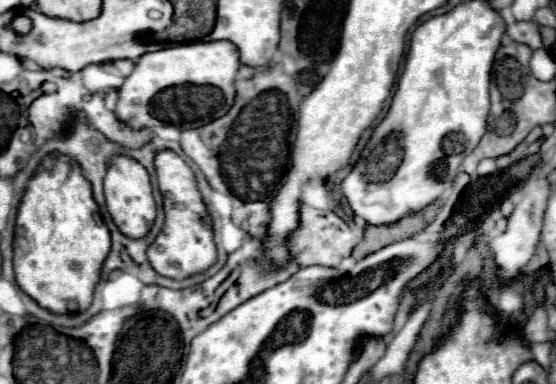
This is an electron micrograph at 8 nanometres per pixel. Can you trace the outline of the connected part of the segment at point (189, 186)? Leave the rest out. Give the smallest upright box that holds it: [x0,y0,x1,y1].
[148,151,218,279]

